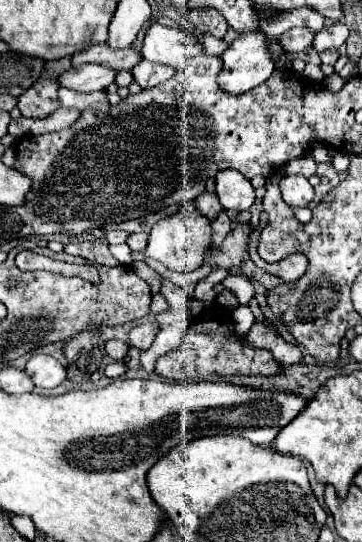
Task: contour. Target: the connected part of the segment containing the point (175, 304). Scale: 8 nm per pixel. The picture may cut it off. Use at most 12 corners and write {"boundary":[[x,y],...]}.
{"boundary":[[162,279],[170,309],[156,317],[158,333],[142,353],[144,371],[182,343],[192,323],[188,299],[178,285]]}

